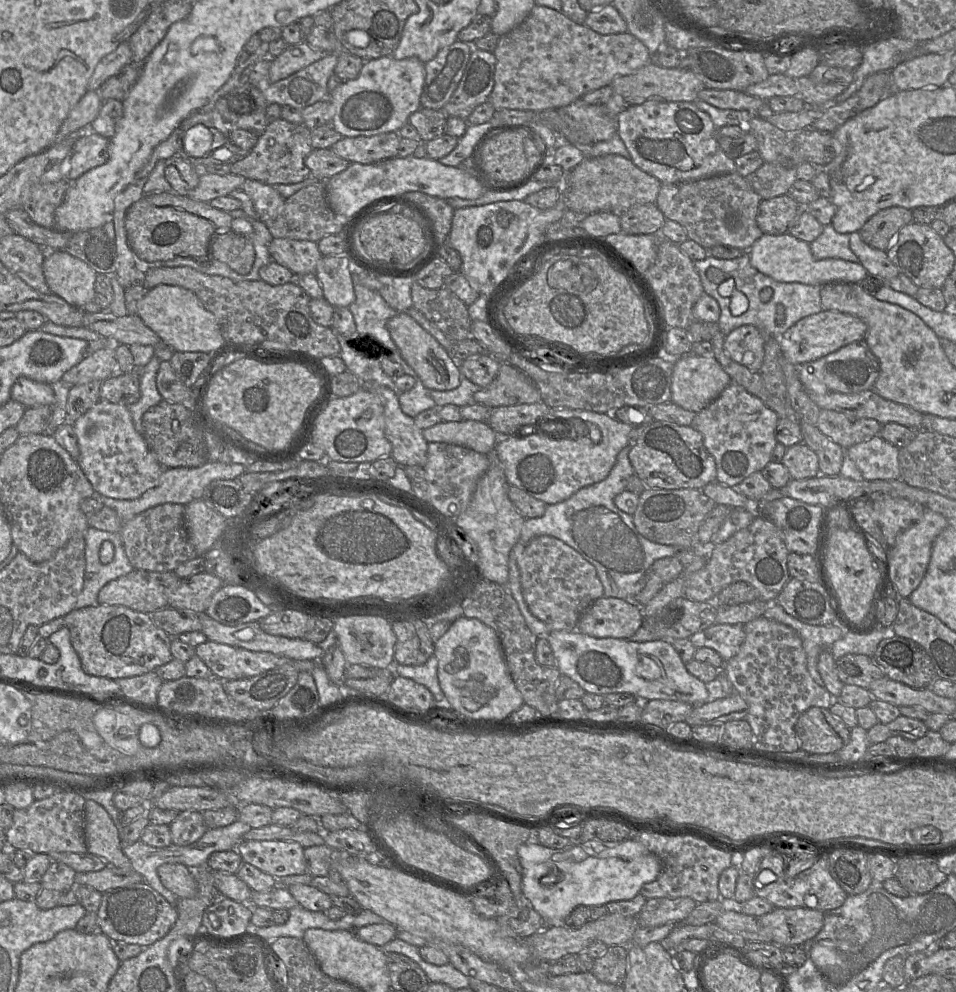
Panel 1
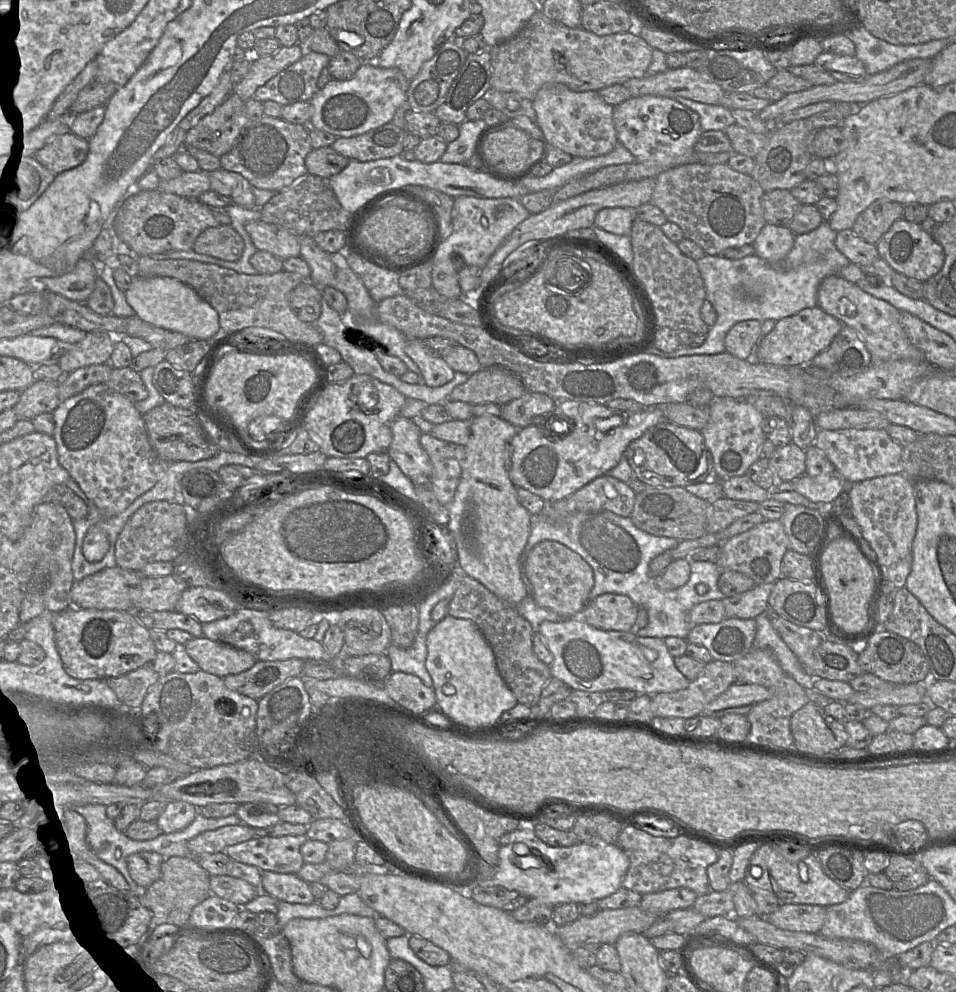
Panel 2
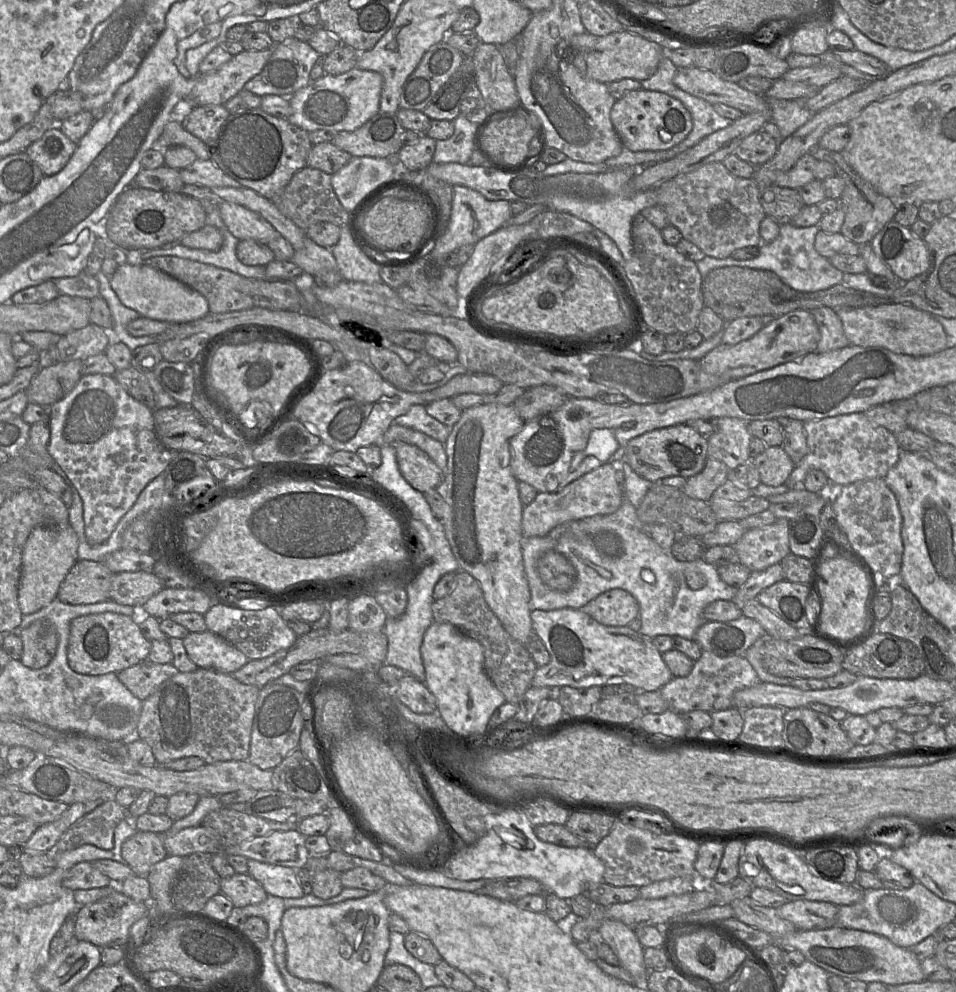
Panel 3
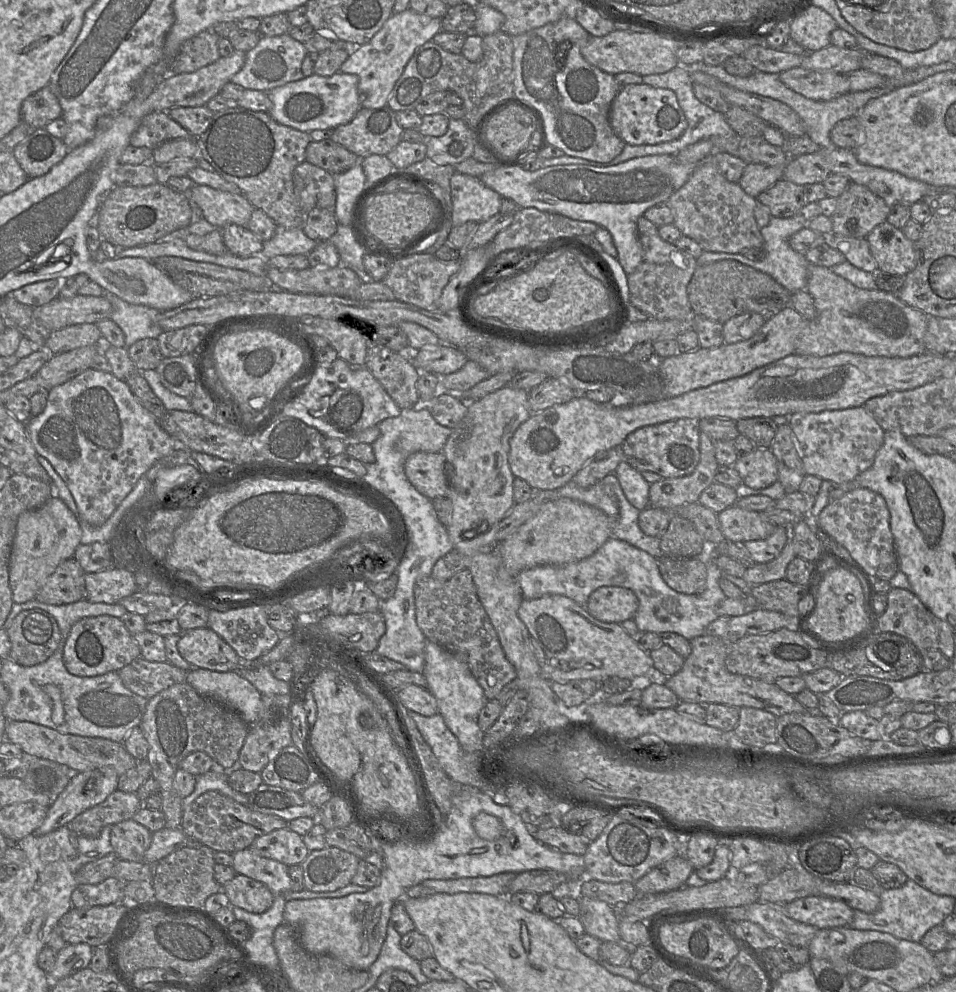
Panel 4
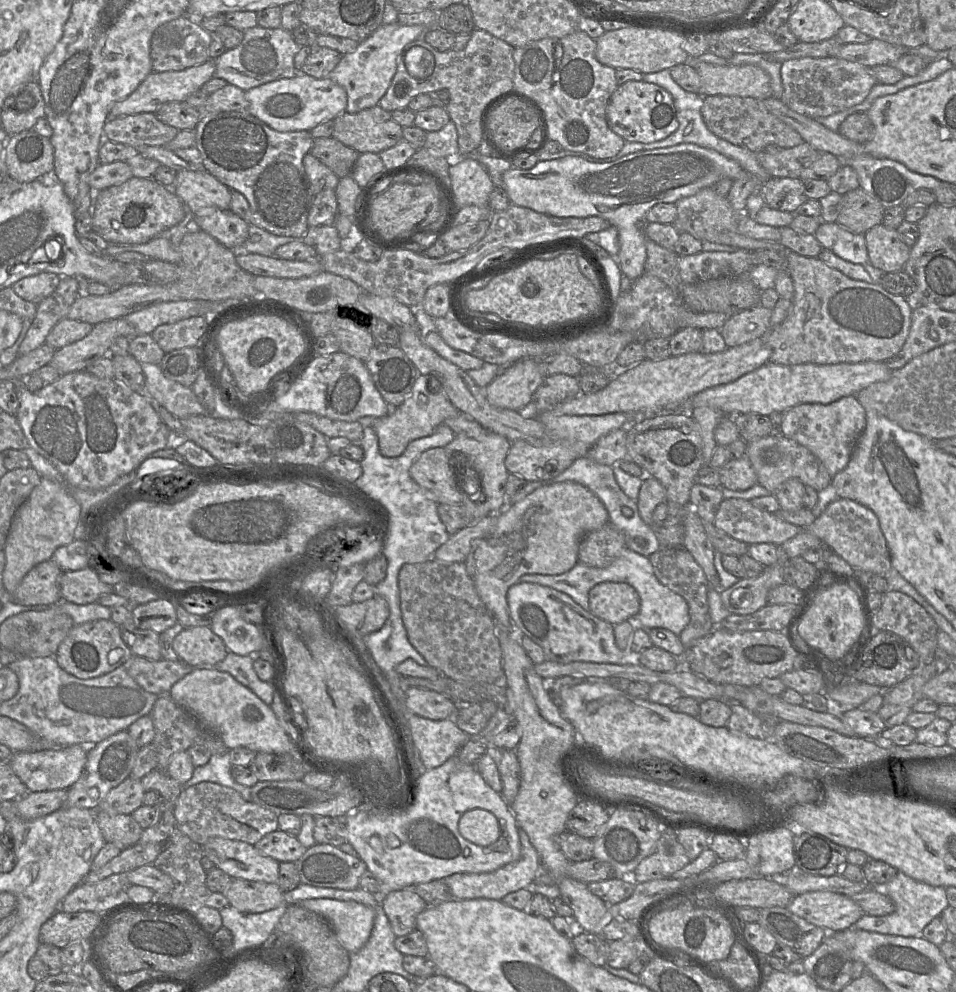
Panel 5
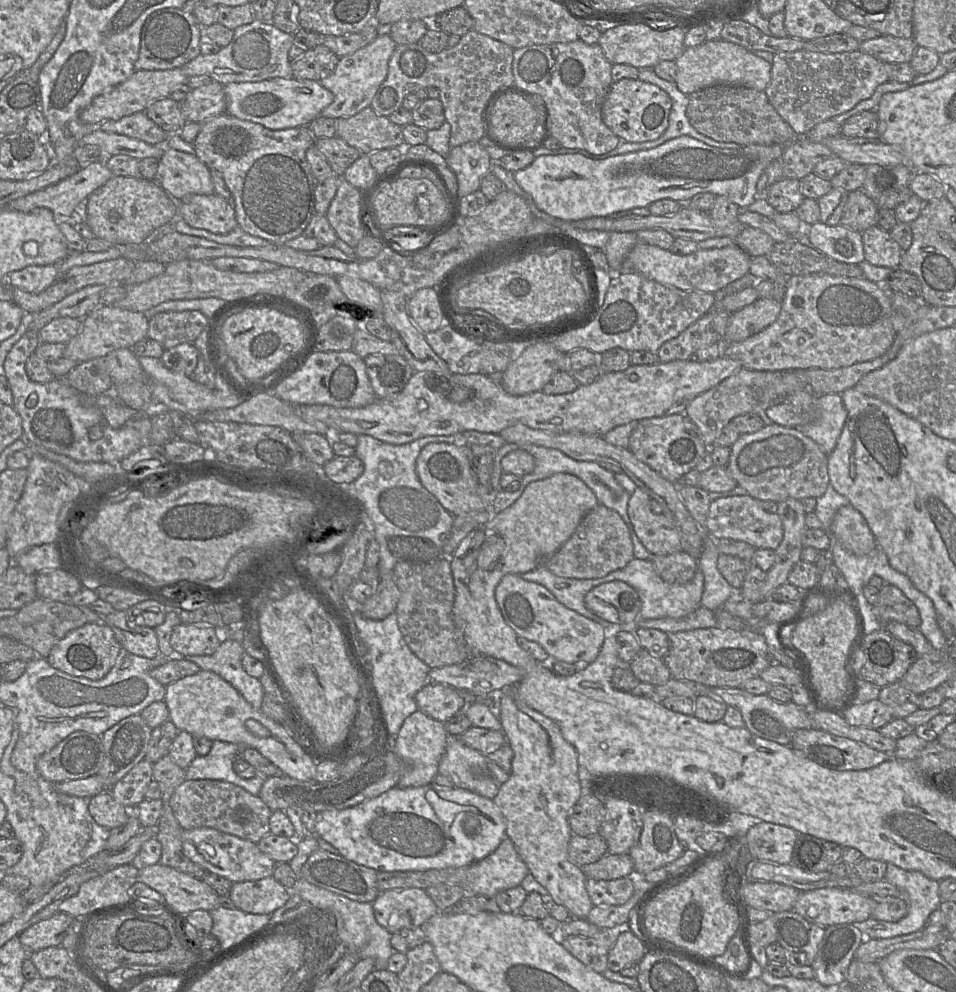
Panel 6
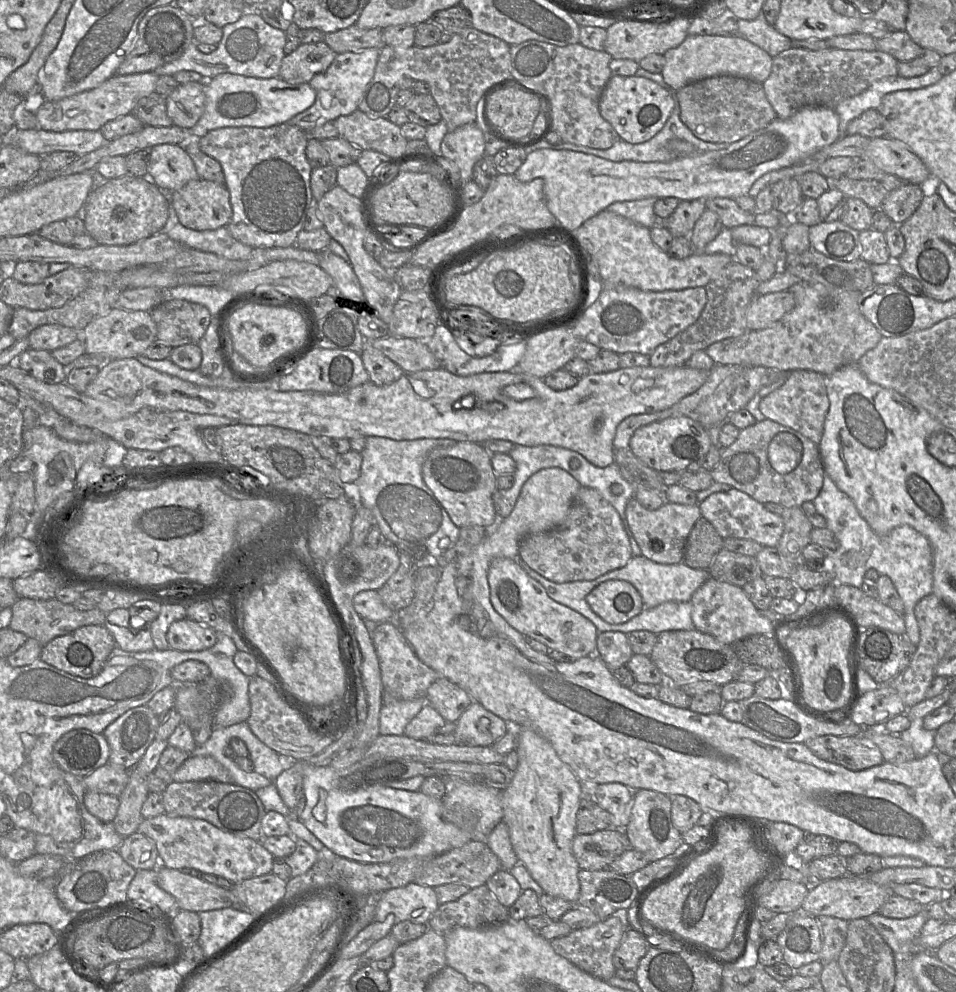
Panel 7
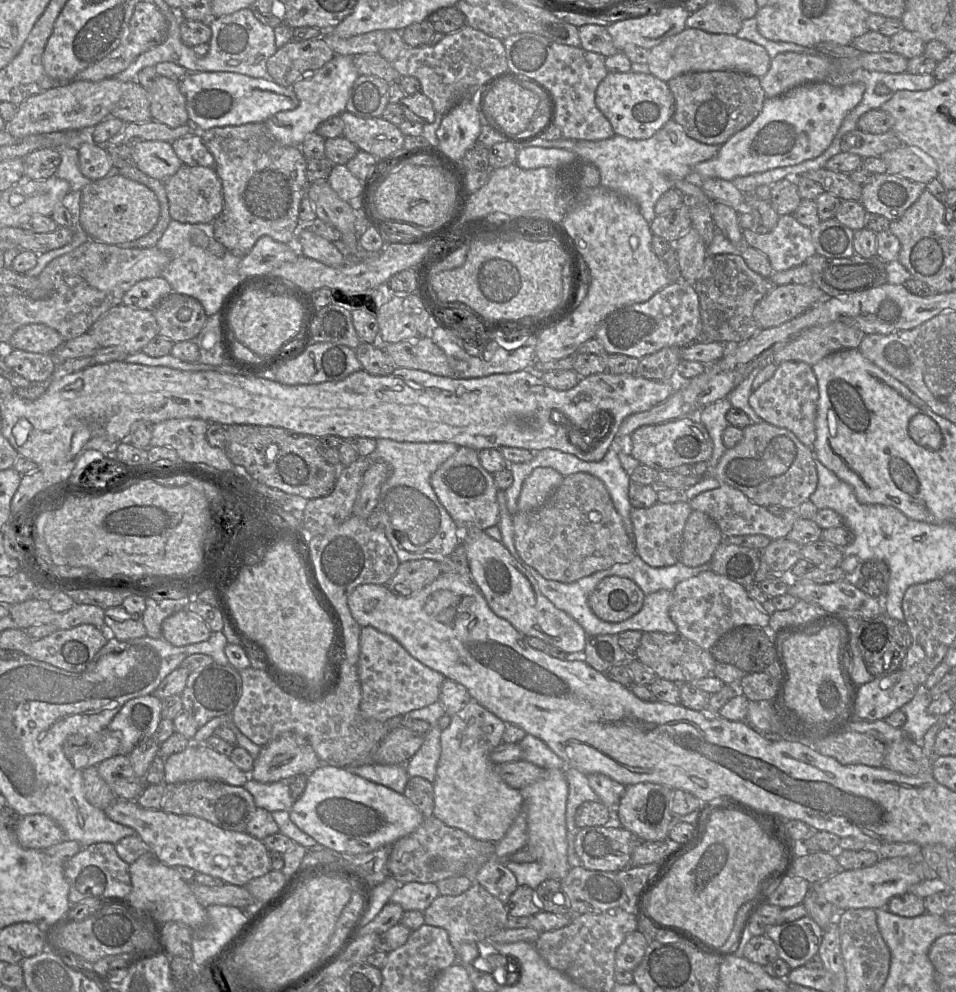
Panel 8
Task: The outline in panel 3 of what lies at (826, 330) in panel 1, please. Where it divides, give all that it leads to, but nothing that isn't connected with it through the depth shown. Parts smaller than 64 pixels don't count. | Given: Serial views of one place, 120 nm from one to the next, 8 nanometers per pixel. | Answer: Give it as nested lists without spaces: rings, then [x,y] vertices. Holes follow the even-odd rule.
[[[794,310],[774,318],[747,340],[735,345],[722,342],[701,358],[700,364],[706,373],[731,381],[799,359],[816,351],[819,341],[820,332],[811,311]]]

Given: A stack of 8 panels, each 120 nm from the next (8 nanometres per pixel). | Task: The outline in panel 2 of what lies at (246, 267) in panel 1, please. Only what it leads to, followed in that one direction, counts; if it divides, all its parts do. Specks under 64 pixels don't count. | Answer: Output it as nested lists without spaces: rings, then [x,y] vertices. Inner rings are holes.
[[[219,223],[205,229],[195,240],[192,250],[226,261],[238,260],[244,250],[244,241],[231,225]]]

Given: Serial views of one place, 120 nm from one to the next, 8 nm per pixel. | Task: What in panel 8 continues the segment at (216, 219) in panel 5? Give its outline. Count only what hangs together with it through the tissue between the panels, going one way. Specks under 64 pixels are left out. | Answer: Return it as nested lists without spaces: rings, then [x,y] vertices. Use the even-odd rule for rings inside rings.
[[[182,164],[178,171],[164,180],[172,220],[180,223],[212,223],[223,209],[222,184],[214,168]]]

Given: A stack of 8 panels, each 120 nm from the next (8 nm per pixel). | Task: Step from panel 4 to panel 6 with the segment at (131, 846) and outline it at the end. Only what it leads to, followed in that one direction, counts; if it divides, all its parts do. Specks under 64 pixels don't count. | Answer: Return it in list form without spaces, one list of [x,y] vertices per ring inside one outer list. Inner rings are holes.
[[[110,790],[89,798],[88,810],[97,824],[108,829],[122,826],[128,819],[127,808],[113,798]]]

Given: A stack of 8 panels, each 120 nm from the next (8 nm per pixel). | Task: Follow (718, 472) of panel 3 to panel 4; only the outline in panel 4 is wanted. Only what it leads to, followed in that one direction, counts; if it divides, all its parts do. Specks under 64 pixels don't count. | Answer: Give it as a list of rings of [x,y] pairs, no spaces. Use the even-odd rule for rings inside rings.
[[[700,431],[700,460],[694,471],[687,476],[663,478],[650,484],[649,506],[672,509],[687,503],[697,503],[701,493],[714,482],[718,467],[715,442]]]

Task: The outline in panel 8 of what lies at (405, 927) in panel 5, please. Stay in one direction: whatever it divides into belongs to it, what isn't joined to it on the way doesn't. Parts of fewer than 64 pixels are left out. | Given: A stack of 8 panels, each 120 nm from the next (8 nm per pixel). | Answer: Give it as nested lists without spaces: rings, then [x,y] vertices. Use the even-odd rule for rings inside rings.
[[[410,882],[401,884],[392,894],[390,902],[399,904],[404,911],[424,912],[439,895],[438,887],[434,883]]]

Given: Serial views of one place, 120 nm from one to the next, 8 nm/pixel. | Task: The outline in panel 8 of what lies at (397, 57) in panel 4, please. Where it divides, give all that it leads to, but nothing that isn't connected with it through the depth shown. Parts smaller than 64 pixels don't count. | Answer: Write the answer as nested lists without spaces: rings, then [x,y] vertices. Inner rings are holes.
[[[335,55],[320,69],[310,72],[292,85],[299,100],[293,110],[278,112],[265,121],[273,137],[284,145],[301,146],[303,140],[314,133],[328,118],[346,110],[350,89],[359,74],[353,64],[353,56]]]

